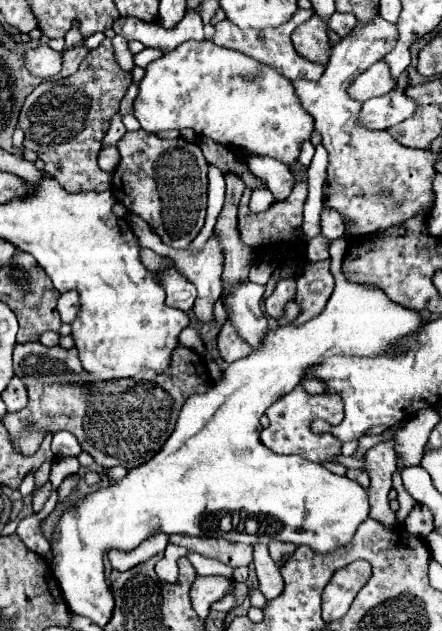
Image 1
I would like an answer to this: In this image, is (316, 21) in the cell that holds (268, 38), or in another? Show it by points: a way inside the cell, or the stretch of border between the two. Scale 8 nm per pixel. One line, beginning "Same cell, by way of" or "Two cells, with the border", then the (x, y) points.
Two cells, with the border (315, 14), (307, 22), (304, 22), (294, 30), (294, 33), (291, 35), (291, 41), (300, 56), (303, 56), (306, 60), (325, 65)

